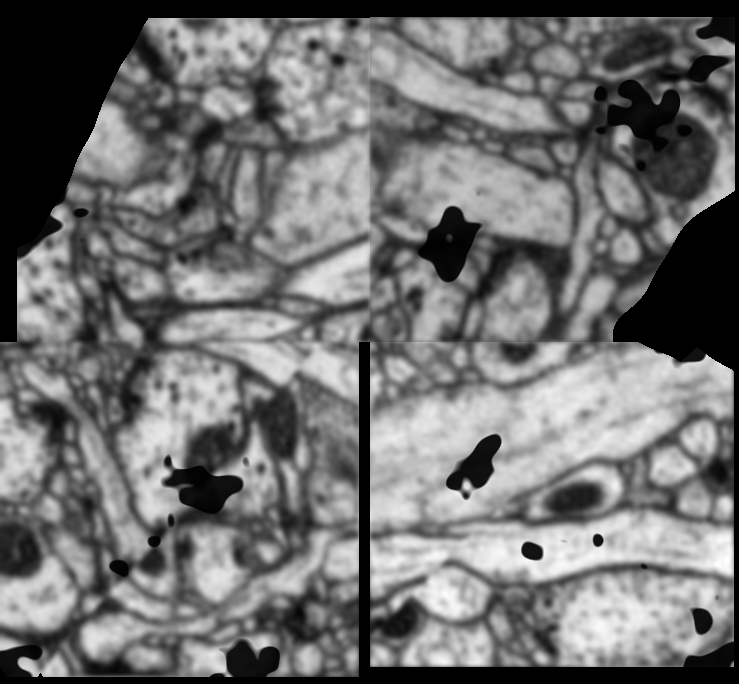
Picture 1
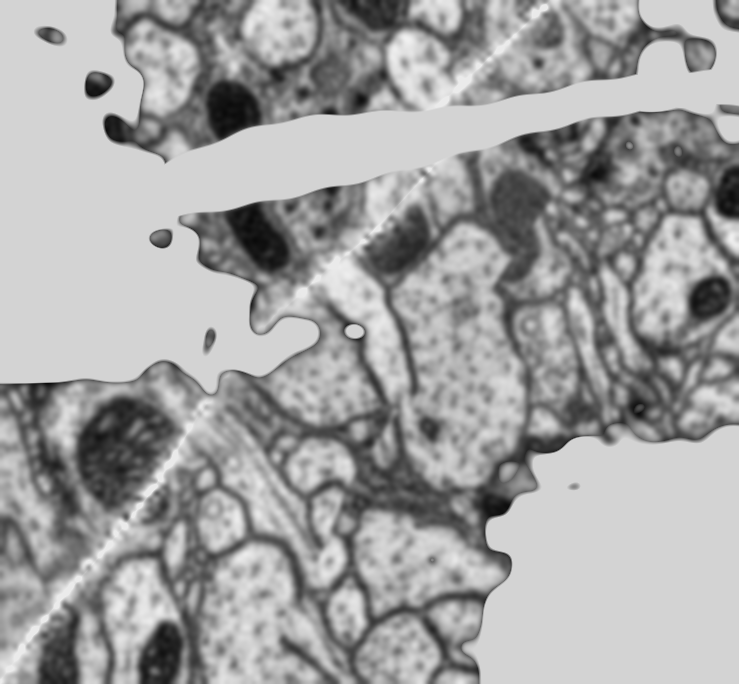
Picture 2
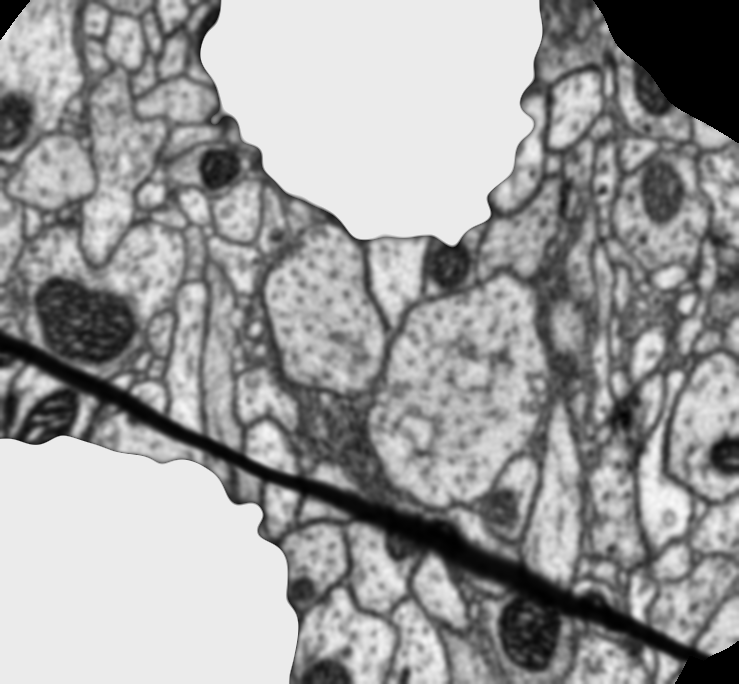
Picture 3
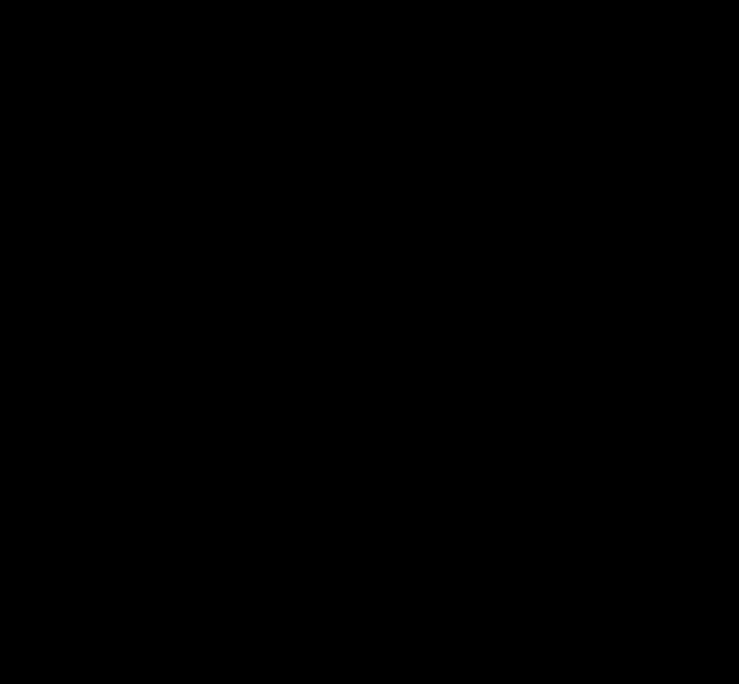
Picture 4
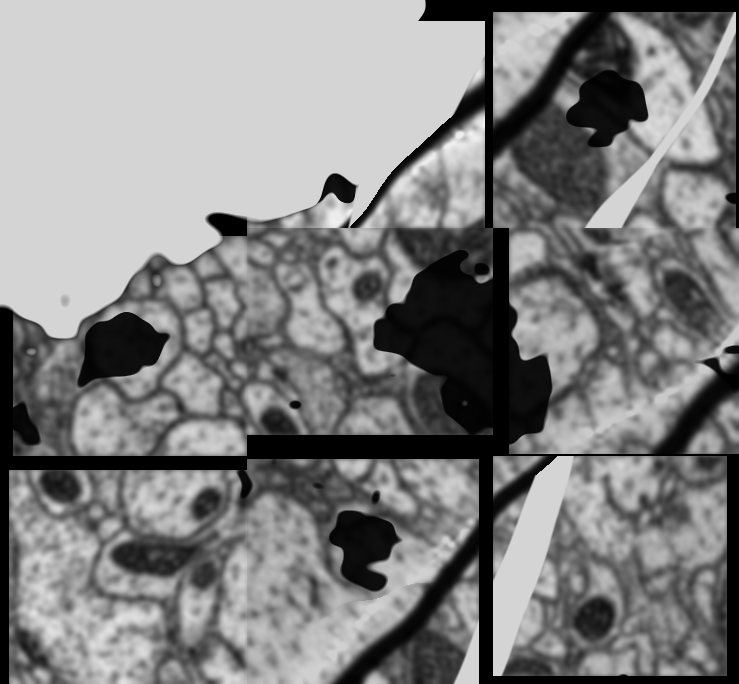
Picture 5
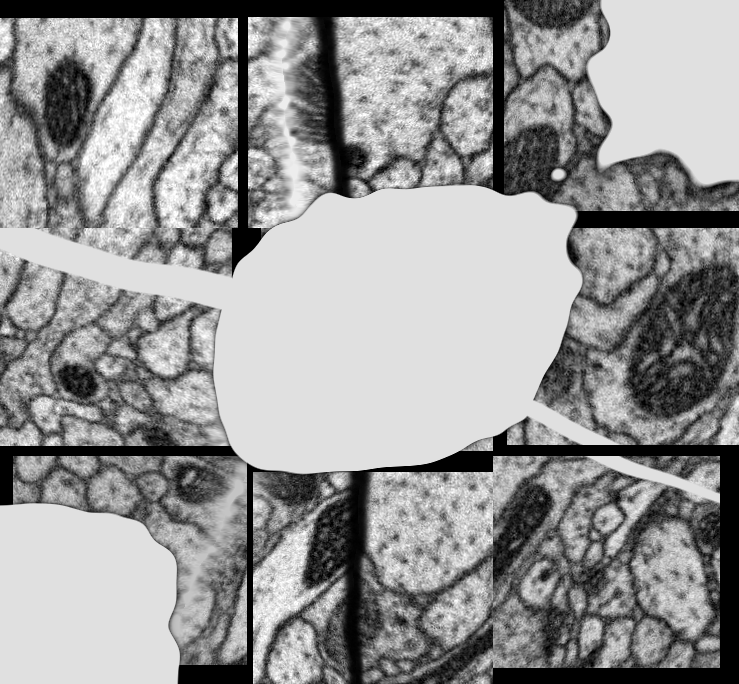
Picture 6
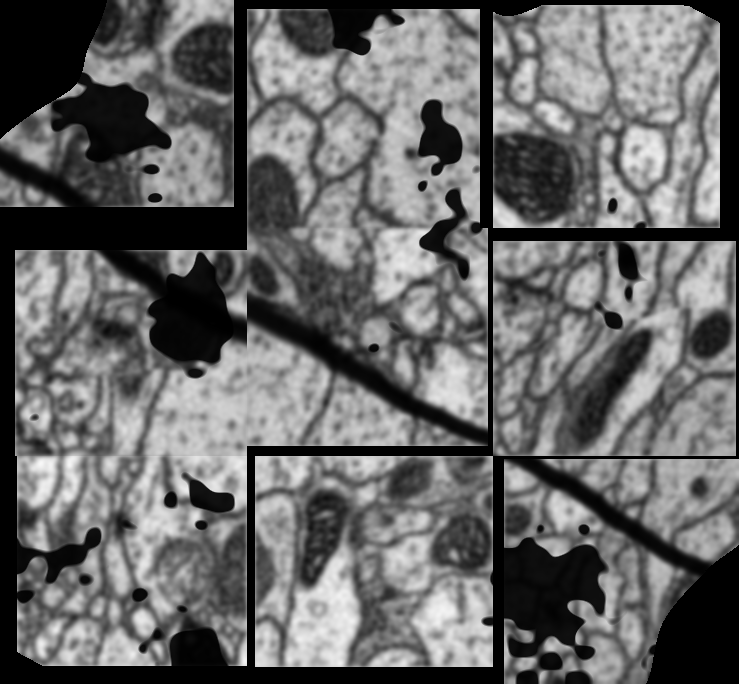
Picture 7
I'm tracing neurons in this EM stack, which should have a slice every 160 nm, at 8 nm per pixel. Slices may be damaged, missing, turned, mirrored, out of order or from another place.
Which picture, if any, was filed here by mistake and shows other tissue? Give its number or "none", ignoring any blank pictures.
1

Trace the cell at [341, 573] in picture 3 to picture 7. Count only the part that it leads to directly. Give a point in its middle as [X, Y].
[347, 137]

